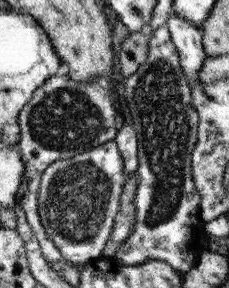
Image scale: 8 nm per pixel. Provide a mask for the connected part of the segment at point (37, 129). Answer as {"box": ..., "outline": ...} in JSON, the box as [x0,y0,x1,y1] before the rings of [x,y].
{"box":[17,72,117,264],"outline":[[[61,72],[51,76],[43,86],[34,91],[32,99],[19,112],[21,137],[18,146],[24,162],[24,177],[17,192],[17,204],[25,212],[28,224],[49,264],[58,262],[63,256],[55,242],[46,234],[38,213],[37,198],[41,175],[55,161],[72,158],[114,140],[117,135],[116,111],[110,95],[113,93],[108,92],[106,80],[73,81],[73,78]]]}

